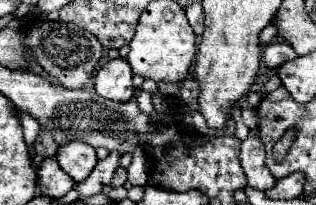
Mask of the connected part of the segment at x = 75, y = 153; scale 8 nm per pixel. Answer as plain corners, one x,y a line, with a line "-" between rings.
69,142
59,146
55,152
55,160
59,162
61,170
65,170
77,184
83,182
97,164
95,148
85,142

